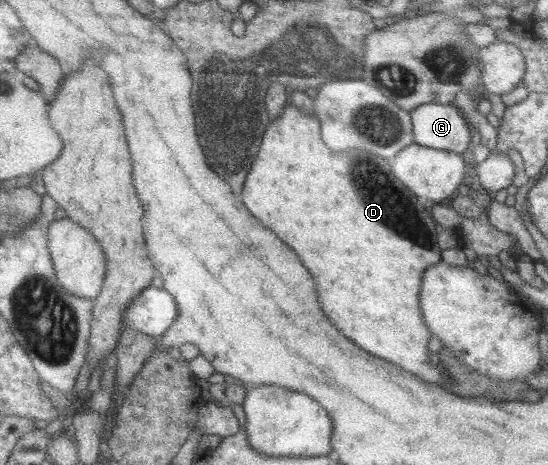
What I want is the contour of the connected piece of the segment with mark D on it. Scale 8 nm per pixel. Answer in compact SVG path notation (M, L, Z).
M285 105L281 112L270 119L270 123L262 134L260 147L257 154L254 156L251 168L245 175L243 188L240 192L241 202L245 204L245 208L269 230L273 230L277 234L277 238L281 242L285 242L303 262L303 266L309 270L315 288L317 288L317 302L321 306L321 312L329 318L329 322L337 328L337 330L346 336L353 344L366 350L373 356L388 360L390 363L396 364L402 368L404 372L409 372L414 376L419 377L427 383L439 385L440 387L447 387L447 380L449 378L443 374L443 370L435 359L427 356L426 344L431 334L428 333L427 327L424 325L423 319L420 315L420 308L418 303L418 292L422 272L428 266L435 264L440 259L440 249L437 245L435 235L436 222L429 216L429 212L417 202L419 200L411 191L407 192L405 186L401 186L401 182L395 180L395 176L389 170L389 164L385 162L380 156L369 154L367 151L361 149L351 149L346 151L332 151L321 140L320 124L315 114L306 115L299 110L295 105Z

